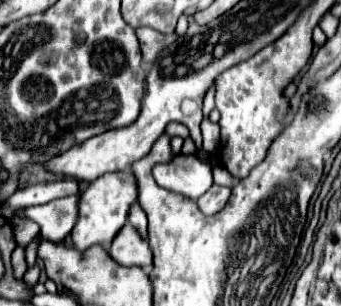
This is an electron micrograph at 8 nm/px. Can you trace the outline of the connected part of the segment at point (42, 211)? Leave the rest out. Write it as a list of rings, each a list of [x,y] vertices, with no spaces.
[[[76,193],[70,197],[54,199],[44,205],[26,207],[26,209],[18,211],[18,215],[26,215],[26,217],[34,219],[42,229],[40,233],[46,239],[58,243],[66,235],[70,235],[74,223],[78,221],[78,201],[80,201],[80,195]]]

